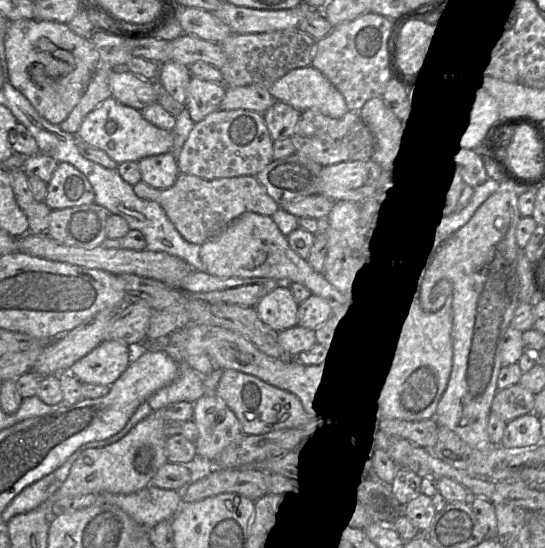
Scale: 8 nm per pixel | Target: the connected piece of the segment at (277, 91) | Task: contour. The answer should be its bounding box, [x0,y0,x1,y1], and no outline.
[268,65,349,118]

